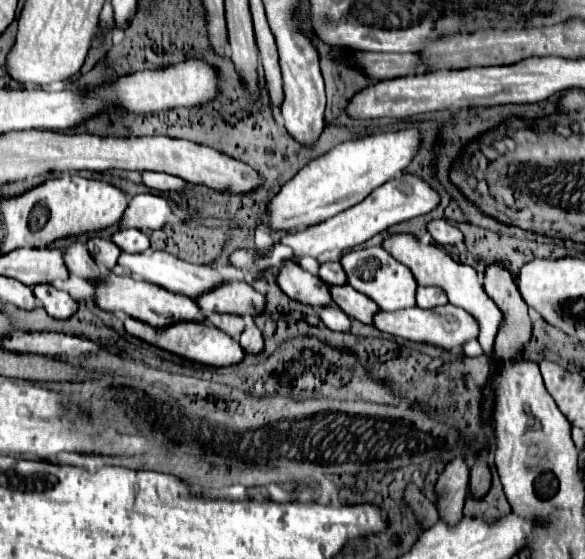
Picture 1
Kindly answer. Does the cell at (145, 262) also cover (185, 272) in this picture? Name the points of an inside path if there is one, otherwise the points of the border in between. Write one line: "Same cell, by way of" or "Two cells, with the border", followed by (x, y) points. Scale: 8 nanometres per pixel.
Same cell, by way of (165, 269)

